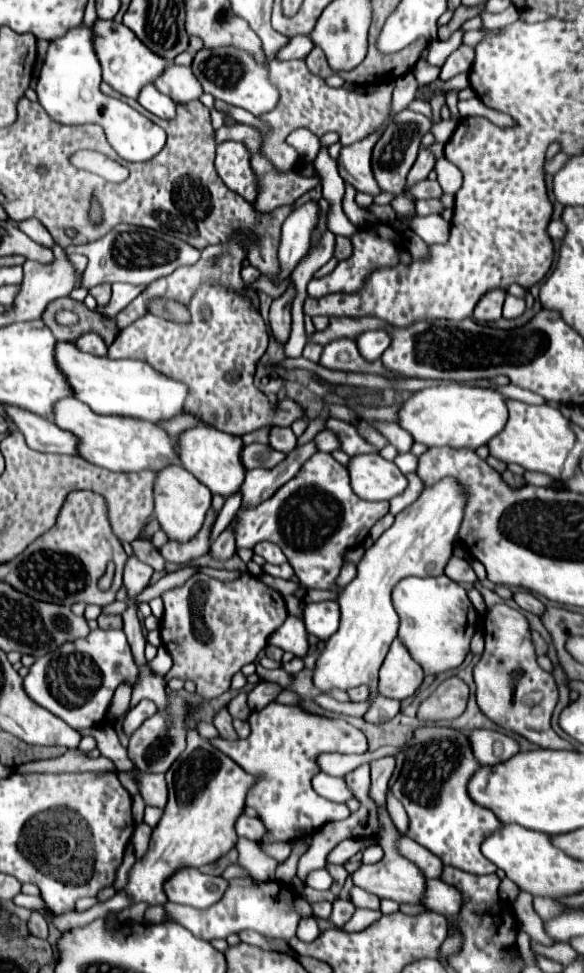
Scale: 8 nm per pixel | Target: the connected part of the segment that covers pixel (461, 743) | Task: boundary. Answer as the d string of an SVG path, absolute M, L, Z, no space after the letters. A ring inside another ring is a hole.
M424 727L406 743L406 763L398 781L392 785L392 793L400 799L410 819L406 837L426 847L442 859L444 865L474 875L486 875L495 873L497 867L484 857L480 845L488 835L498 831L502 823L492 811L476 805L466 793L466 783L476 769L478 761L474 759L468 737L462 731Z

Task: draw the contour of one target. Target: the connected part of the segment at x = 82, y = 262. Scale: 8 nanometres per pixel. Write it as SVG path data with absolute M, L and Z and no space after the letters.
M68 255L68 259L70 259L72 267L78 271L78 283L76 283L76 287L80 287L82 285L82 273L86 269L86 257L84 255Z

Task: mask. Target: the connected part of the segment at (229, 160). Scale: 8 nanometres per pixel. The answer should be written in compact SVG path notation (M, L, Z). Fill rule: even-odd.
M238 141L220 143L216 147L216 171L228 189L242 195L246 201L254 203L258 187L256 175L250 167L250 153L246 153L244 143Z

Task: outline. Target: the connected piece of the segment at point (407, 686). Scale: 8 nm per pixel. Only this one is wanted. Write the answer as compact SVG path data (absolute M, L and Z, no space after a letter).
M396 639L380 667L380 693L392 699L406 699L416 693L424 679L422 669L410 659L406 647Z

